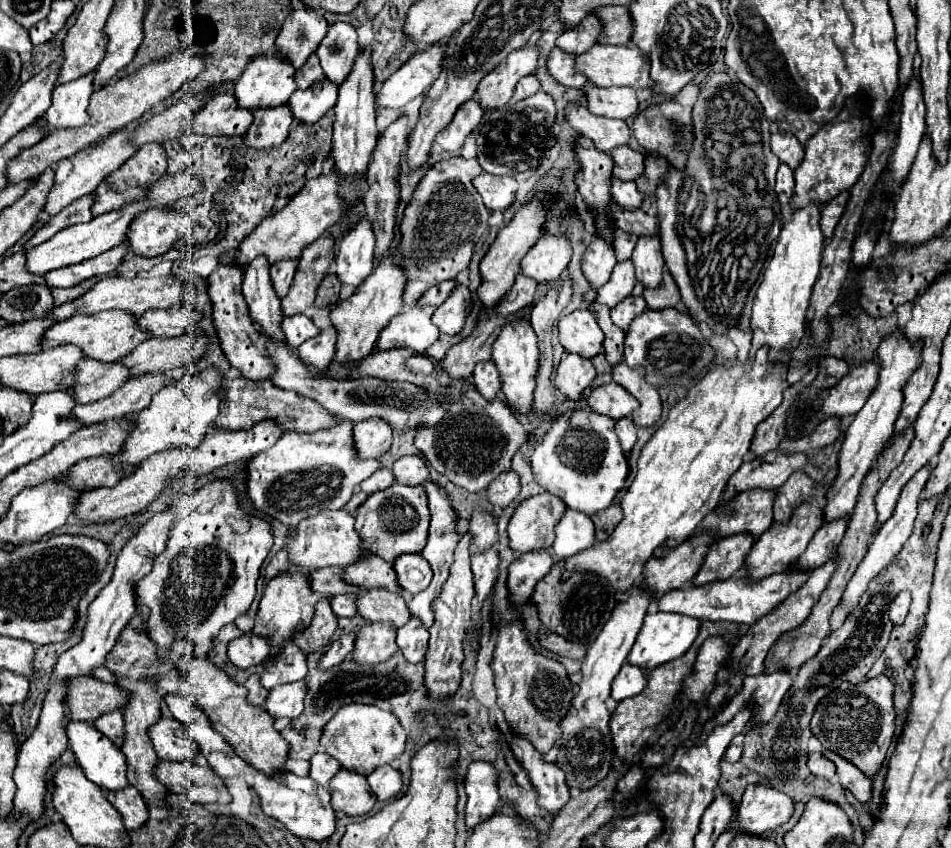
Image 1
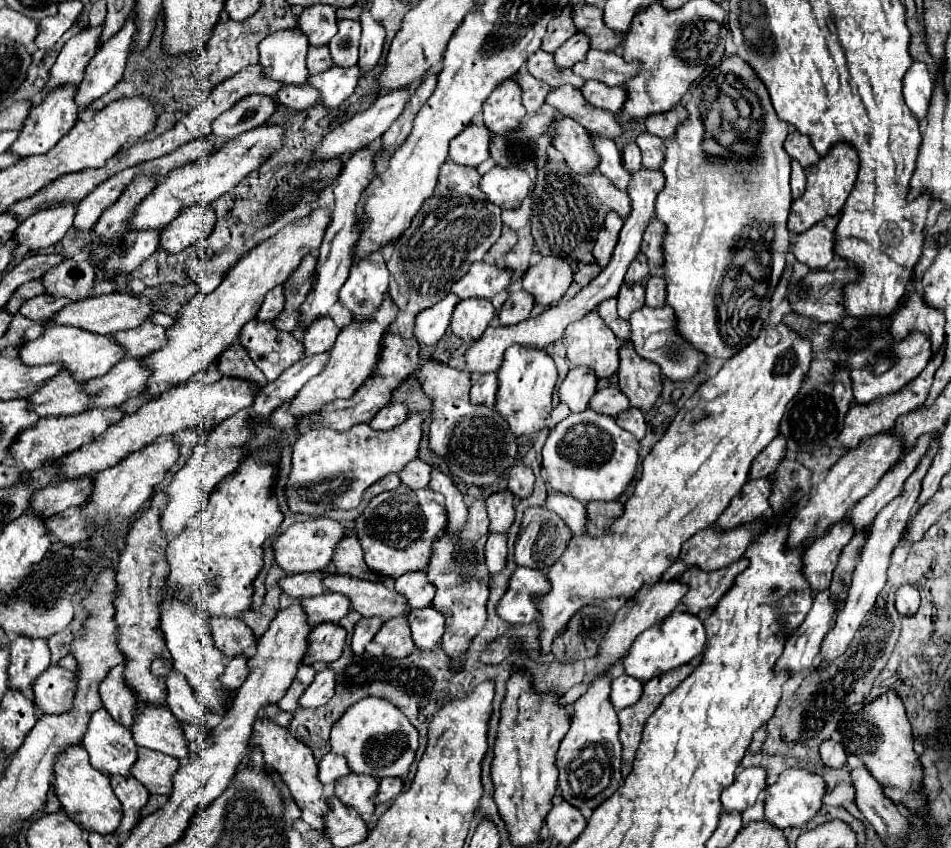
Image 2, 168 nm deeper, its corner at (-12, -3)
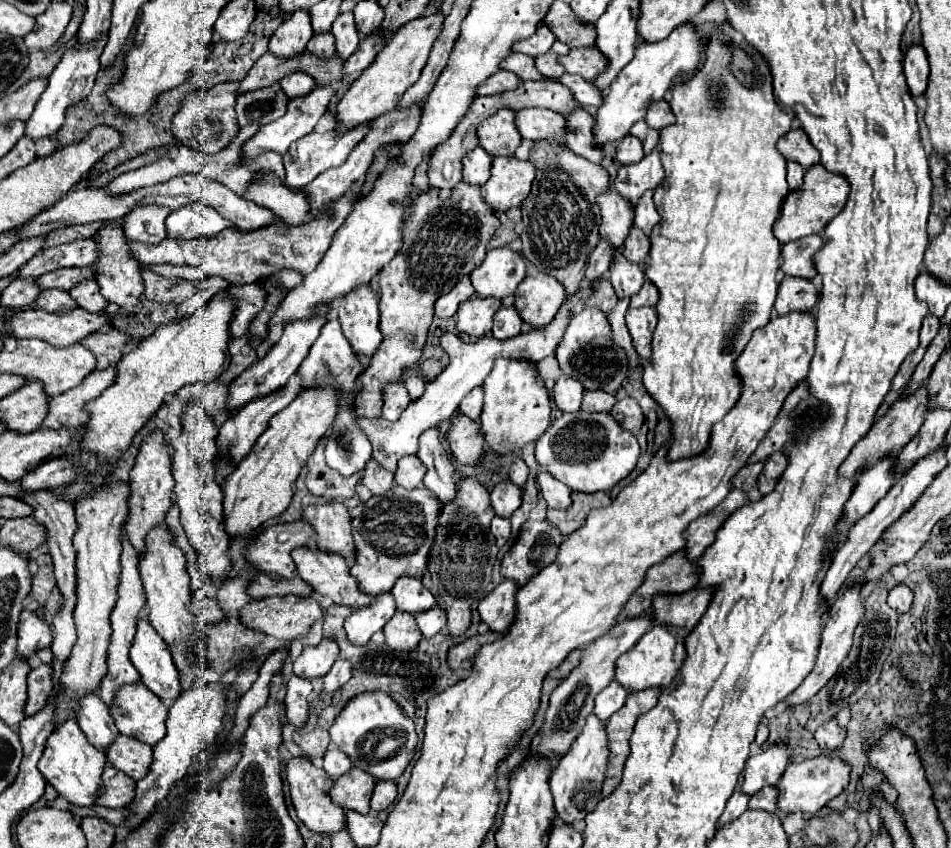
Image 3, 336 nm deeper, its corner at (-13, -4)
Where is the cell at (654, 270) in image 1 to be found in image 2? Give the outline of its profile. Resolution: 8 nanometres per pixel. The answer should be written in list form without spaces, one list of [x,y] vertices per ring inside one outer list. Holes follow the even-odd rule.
[[[653,219],[645,231],[641,251],[647,255],[649,263],[663,267],[663,239],[665,239],[665,227],[659,219]]]

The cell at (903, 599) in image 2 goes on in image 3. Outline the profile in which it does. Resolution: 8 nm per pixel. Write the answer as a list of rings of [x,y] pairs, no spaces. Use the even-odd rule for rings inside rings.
[[[904,584],[900,586],[894,586],[890,592],[888,592],[888,604],[898,612],[898,614],[904,614],[908,612],[910,604],[912,604],[912,590]]]

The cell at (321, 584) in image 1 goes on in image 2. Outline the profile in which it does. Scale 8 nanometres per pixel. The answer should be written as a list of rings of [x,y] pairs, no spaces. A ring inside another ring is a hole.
[[[303,573],[303,575],[287,575],[279,581],[281,589],[295,599],[325,595],[329,589],[323,585],[323,573]]]

